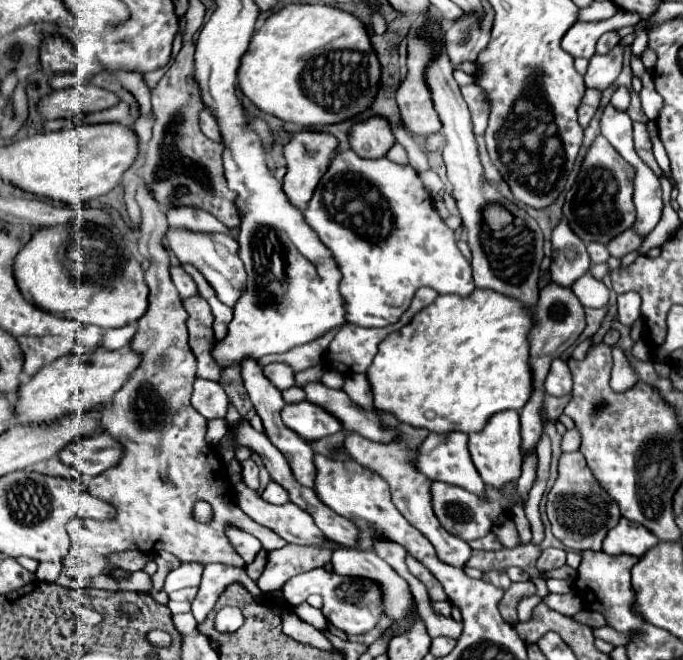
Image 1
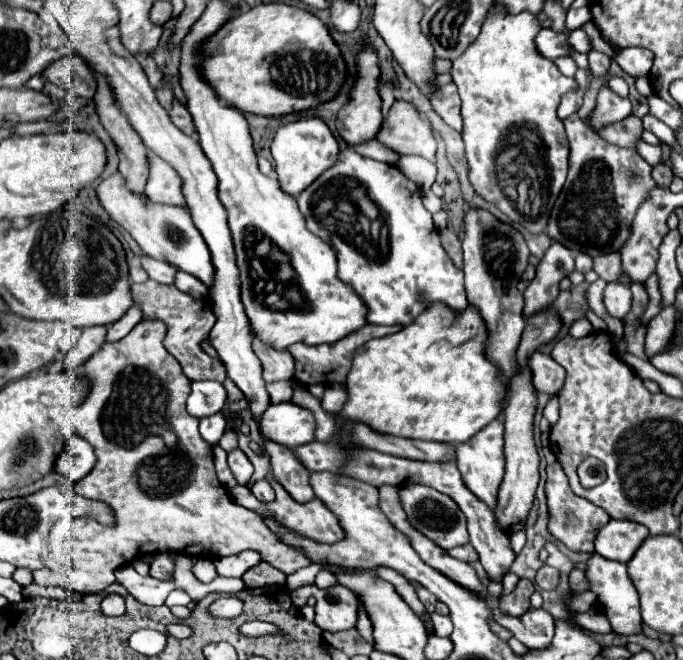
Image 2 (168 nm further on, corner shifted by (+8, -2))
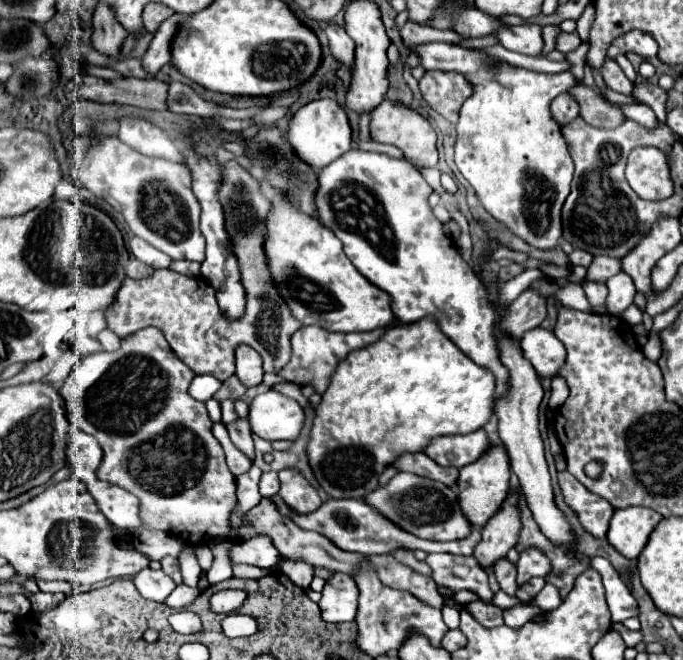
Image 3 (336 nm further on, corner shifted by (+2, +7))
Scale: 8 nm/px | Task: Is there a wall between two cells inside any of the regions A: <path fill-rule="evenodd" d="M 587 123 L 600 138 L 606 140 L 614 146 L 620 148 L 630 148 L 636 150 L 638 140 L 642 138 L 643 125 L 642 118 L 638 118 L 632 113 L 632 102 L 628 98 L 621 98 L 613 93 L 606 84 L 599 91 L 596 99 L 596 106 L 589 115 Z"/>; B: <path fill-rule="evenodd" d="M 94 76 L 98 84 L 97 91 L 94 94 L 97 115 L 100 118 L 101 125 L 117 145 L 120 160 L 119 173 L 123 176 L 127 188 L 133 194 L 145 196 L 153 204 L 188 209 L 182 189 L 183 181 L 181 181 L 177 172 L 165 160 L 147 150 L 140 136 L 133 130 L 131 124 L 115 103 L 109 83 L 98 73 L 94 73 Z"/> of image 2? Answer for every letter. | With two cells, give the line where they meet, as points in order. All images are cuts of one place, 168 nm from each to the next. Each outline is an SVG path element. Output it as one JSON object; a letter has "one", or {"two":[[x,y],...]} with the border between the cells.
{"A":{"two":[[631,114],[606,126],[598,133]]},"B":{"two":[[150,151],[147,154],[149,177],[144,187],[145,195]]}}

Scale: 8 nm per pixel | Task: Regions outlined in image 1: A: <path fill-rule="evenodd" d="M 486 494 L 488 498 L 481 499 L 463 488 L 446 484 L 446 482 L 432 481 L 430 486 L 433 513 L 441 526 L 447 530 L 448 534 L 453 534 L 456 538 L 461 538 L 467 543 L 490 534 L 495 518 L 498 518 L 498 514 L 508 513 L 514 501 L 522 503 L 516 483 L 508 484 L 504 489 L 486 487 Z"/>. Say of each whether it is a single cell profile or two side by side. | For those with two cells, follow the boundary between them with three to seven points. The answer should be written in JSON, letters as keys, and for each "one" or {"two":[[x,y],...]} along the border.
{"A":"one"}

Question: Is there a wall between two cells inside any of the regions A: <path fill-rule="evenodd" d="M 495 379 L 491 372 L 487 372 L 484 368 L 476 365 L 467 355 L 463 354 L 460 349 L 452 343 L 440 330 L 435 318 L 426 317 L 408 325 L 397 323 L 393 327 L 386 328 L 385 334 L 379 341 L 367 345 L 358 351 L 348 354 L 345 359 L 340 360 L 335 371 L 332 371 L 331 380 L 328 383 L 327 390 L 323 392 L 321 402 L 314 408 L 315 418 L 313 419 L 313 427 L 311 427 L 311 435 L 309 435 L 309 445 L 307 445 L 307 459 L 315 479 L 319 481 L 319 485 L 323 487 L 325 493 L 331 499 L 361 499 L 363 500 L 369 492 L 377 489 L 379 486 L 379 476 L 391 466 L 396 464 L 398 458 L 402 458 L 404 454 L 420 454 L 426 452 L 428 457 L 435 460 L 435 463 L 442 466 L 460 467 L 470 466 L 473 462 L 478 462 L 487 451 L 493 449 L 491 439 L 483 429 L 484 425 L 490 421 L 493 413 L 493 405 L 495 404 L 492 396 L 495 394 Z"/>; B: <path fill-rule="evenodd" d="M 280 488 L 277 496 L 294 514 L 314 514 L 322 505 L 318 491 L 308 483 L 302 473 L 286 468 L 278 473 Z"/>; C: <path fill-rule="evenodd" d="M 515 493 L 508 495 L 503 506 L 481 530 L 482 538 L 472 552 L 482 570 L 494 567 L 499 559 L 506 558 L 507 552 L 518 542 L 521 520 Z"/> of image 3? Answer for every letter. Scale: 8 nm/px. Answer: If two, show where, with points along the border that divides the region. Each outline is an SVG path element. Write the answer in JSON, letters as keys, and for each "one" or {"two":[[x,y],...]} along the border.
{"A":{"two":[[482,428],[477,428],[466,434],[438,437],[426,451]]},"B":"one","C":"one"}

